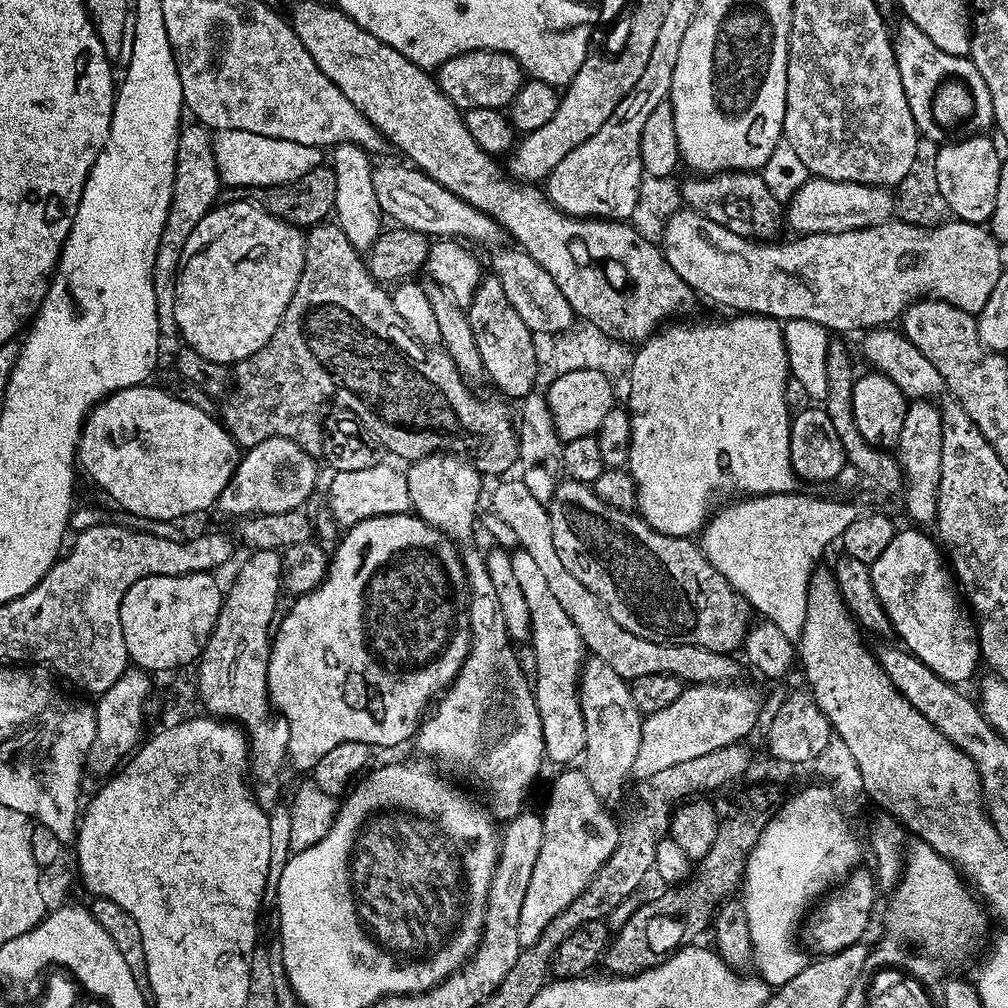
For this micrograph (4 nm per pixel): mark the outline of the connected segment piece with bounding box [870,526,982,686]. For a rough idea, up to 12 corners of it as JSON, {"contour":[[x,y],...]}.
{"contour":[[909,527],[870,566],[903,647],[960,686],[978,628],[937,541]]}

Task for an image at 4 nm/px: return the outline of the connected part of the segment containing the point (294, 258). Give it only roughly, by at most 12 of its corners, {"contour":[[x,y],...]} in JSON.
{"contour":[[236,200],[192,231],[176,326],[234,366],[284,321],[306,236]]}

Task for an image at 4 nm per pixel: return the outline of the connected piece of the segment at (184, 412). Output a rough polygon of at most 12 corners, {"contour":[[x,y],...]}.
{"contour":[[147,383],[88,413],[80,460],[132,516],[217,503],[219,419]]}

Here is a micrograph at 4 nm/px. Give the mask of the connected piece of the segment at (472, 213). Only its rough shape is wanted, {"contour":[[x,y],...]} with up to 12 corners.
{"contour":[[408,162],[372,164],[381,213],[436,238],[474,235],[476,209]]}

